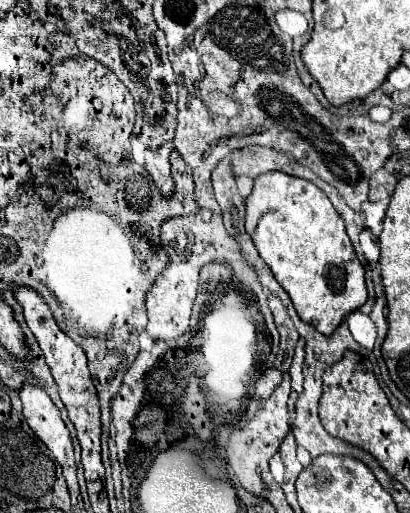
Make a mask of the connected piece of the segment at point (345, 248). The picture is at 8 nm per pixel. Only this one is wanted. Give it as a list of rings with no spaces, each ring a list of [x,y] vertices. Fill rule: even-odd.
[[[269,172],[255,178],[253,192],[247,196],[245,230],[251,234],[261,258],[269,264],[279,284],[291,296],[297,314],[321,334],[331,334],[347,314],[359,310],[367,300],[365,268],[359,262],[353,244],[345,232],[343,218],[327,196],[311,182],[281,172]]]

